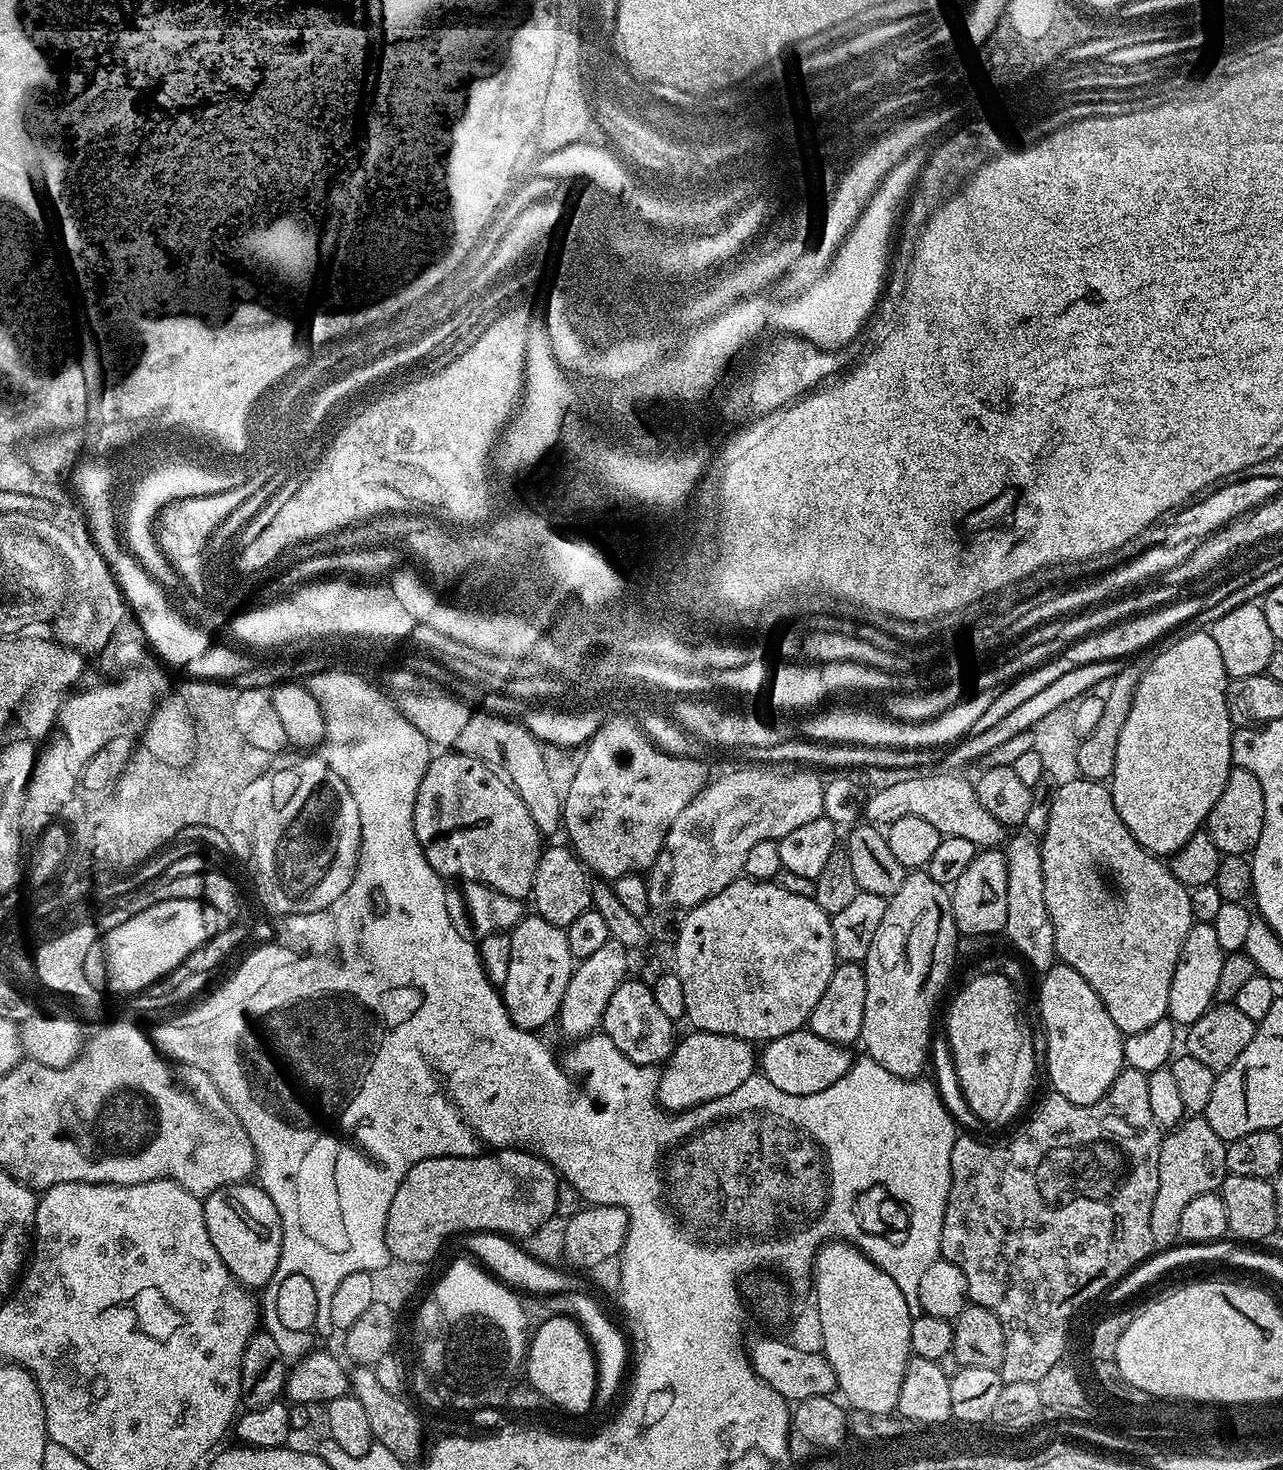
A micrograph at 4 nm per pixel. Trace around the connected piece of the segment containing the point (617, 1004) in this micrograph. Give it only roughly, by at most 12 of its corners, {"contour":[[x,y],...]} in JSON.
{"contour":[[647,983],[610,994],[603,1035],[635,1064],[660,1066],[678,1043]]}

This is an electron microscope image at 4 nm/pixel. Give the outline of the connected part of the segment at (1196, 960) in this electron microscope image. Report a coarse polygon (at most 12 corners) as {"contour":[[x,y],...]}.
{"contour":[[1193,923],[1167,1019],[1187,1026],[1217,1003],[1225,955],[1214,926]]}

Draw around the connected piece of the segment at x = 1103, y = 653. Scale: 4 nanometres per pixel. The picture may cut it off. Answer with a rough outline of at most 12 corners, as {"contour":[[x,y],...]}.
{"contour":[[1232,593],[1177,599],[1074,641],[1071,664],[1046,665],[1012,680],[982,712],[989,728],[1077,664],[1122,660]]}

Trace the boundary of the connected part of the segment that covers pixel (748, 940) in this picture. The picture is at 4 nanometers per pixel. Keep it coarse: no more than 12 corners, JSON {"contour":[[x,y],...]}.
{"contour":[[767,880],[683,913],[697,1032],[807,1025],[838,963],[828,913]]}

